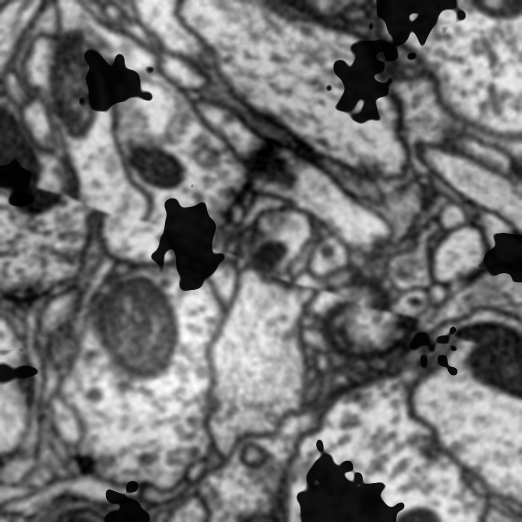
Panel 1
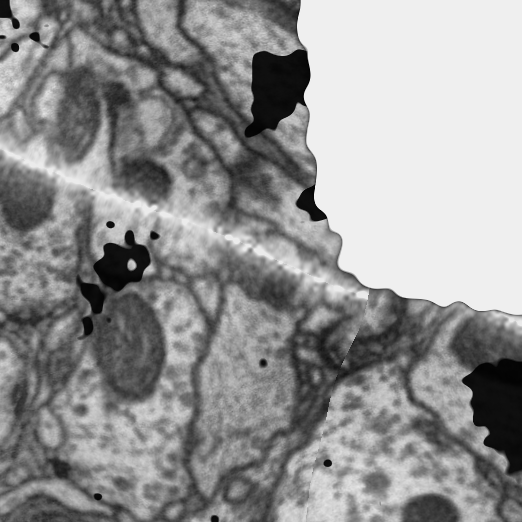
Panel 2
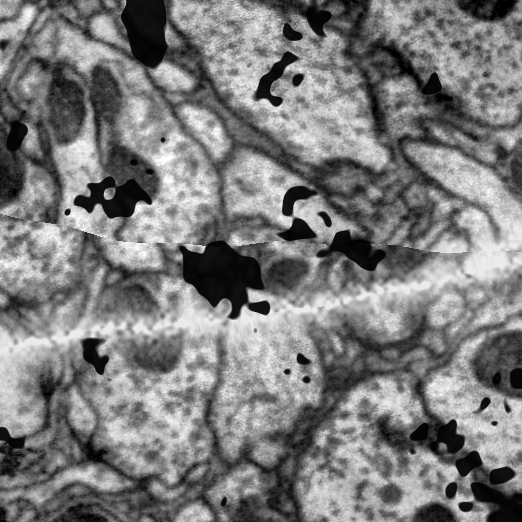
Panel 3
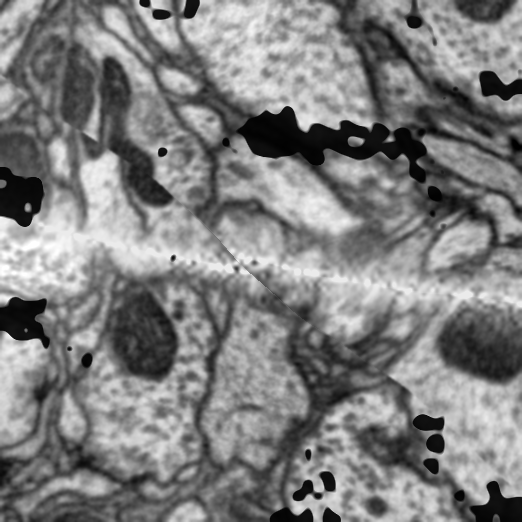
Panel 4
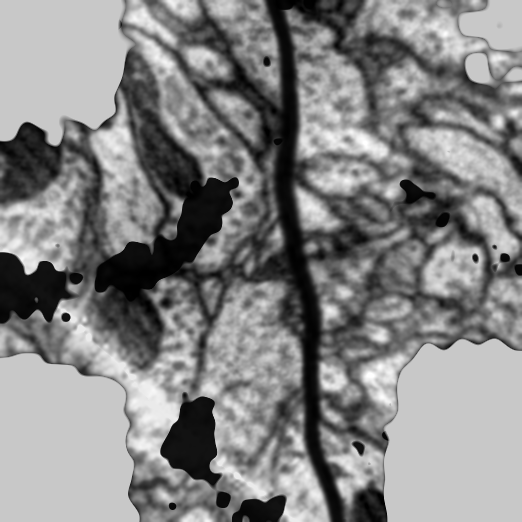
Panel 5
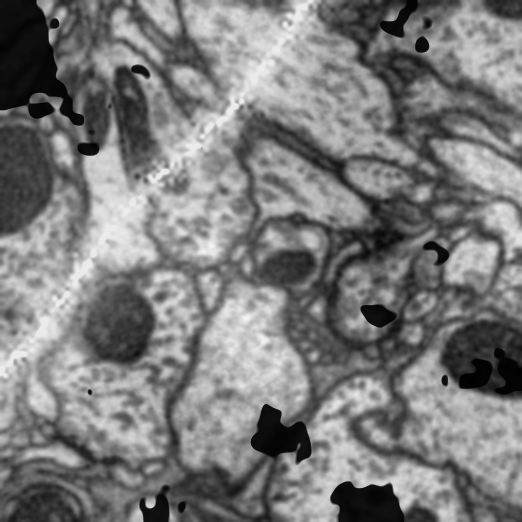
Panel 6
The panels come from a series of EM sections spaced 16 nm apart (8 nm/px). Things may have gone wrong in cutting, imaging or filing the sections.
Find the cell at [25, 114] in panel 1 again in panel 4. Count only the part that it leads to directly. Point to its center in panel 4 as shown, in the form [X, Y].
[59, 154]

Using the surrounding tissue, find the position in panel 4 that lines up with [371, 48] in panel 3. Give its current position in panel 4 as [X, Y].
[367, 24]

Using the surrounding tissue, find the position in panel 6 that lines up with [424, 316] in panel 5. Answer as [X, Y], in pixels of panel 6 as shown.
[445, 305]

